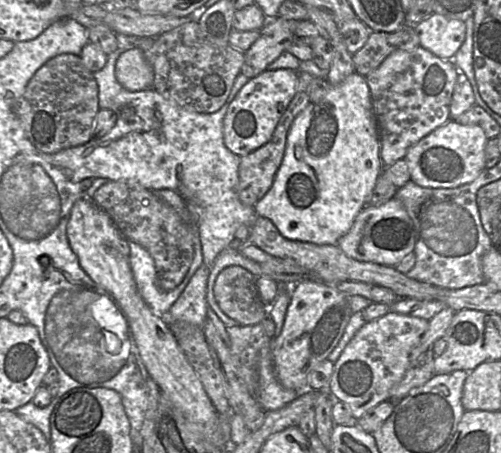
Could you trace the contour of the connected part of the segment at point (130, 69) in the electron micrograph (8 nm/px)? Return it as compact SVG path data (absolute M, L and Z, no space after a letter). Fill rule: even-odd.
M139 48L124 51L116 61L115 76L128 91L136 92L153 88L154 71Z

